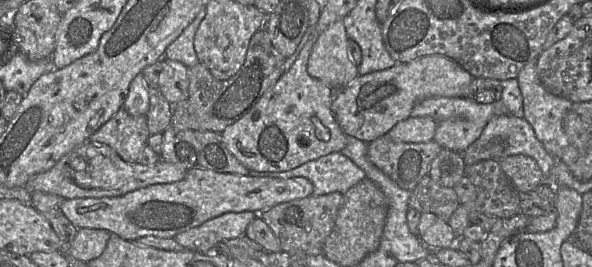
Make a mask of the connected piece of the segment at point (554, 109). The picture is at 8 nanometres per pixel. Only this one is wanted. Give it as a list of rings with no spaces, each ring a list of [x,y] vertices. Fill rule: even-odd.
[[[537,59],[527,63],[517,76],[523,97],[524,119],[531,125],[535,136],[542,143],[545,150],[556,160],[559,160],[565,146],[563,119],[573,103],[565,98],[551,94],[542,86],[537,75],[536,64]]]

